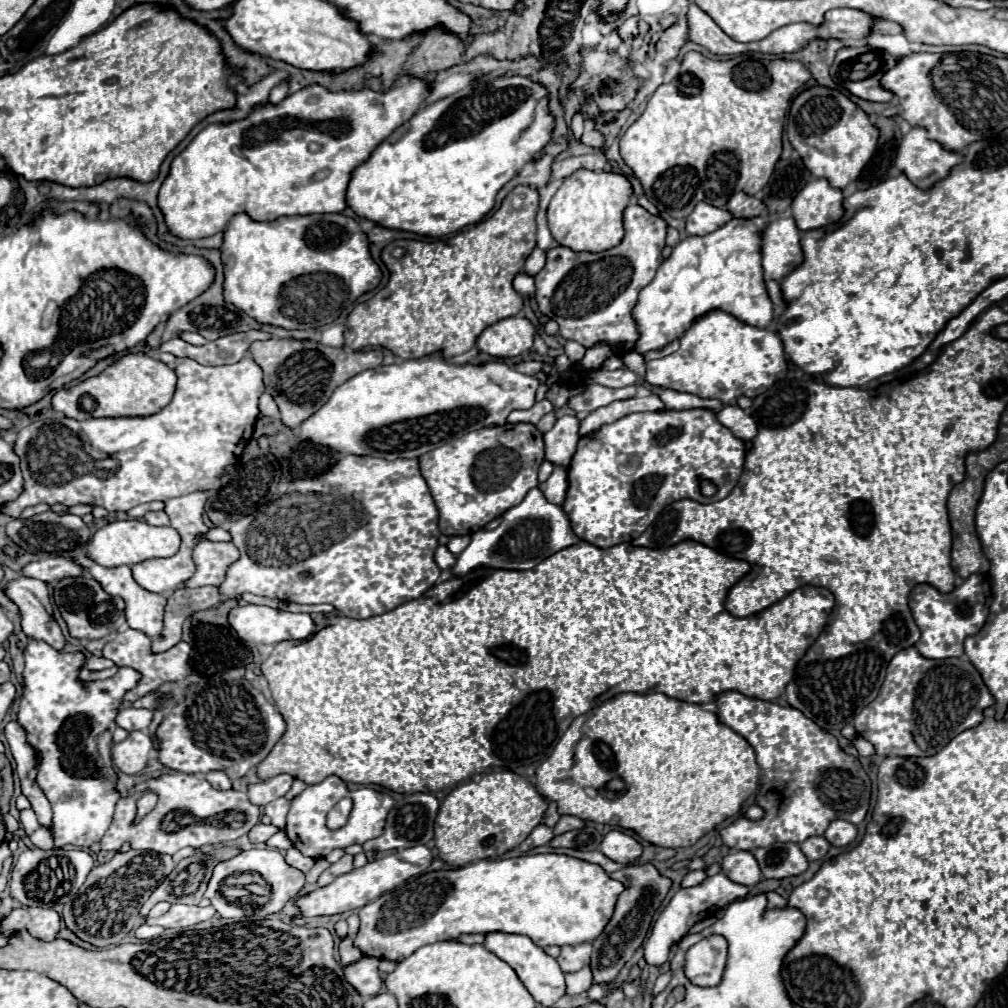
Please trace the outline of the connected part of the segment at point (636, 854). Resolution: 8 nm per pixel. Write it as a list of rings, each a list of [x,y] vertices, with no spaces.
[[[610,830],[602,844],[600,844],[600,850],[602,854],[606,854],[610,860],[614,862],[620,862],[620,864],[632,864],[640,858],[642,854],[642,846],[636,838],[632,838],[630,834],[626,832],[620,832],[620,830]]]

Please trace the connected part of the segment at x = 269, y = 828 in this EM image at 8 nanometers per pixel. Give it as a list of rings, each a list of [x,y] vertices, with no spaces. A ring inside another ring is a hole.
[[[258,822],[250,832],[248,832],[248,838],[252,844],[262,844],[266,842],[274,832],[278,832],[278,828],[274,824],[264,824],[264,822]]]

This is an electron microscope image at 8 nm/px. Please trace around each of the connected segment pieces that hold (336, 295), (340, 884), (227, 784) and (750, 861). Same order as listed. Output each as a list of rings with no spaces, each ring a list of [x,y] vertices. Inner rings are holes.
[[[246,212],[234,216],[224,232],[224,300],[244,310],[260,324],[274,324],[288,330],[322,328],[332,324],[342,310],[350,308],[358,296],[374,290],[382,280],[382,270],[374,262],[368,238],[354,218],[344,214],[282,216],[272,222],[250,220]]]
[[[414,846],[414,848],[406,848],[406,850],[396,850],[384,858],[366,862],[362,868],[352,868],[350,872],[336,876],[328,886],[316,888],[310,894],[298,896],[294,900],[294,906],[298,908],[300,916],[304,918],[314,918],[314,916],[332,916],[332,914],[342,914],[348,910],[356,910],[366,906],[368,902],[376,900],[378,896],[382,896],[388,890],[394,890],[396,886],[400,886],[402,882],[406,882],[412,876],[424,874],[428,870],[432,862],[432,852],[426,846]]]
[[[208,772],[206,780],[216,788],[216,790],[230,790],[232,782],[224,772]]]
[[[738,850],[738,852],[730,852],[722,858],[722,872],[738,884],[744,886],[754,886],[760,882],[760,868],[758,862],[754,860],[752,852],[746,850]]]

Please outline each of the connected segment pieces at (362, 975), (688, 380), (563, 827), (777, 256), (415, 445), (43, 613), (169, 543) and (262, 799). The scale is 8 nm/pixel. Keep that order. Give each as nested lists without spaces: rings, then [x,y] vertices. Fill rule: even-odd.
[[[362,956],[358,962],[344,966],[344,976],[346,980],[364,996],[370,998],[380,992],[382,986],[382,976],[378,972],[378,958],[372,956]]]
[[[710,310],[696,318],[682,334],[680,348],[664,358],[646,362],[646,380],[650,384],[690,392],[700,398],[716,398],[724,404],[736,404],[738,396],[754,398],[788,372],[782,340],[768,328],[744,324],[722,310]]]
[[[562,816],[552,830],[554,830],[554,834],[564,834],[564,832],[568,832],[568,830],[582,828],[582,826],[584,826],[584,822],[582,822],[580,818],[576,818],[576,816]]]
[[[792,218],[772,220],[762,232],[762,266],[766,280],[782,280],[804,260],[800,230]]]
[[[432,354],[420,360],[378,366],[372,370],[364,370],[358,376],[346,380],[346,384],[338,386],[332,392],[330,400],[318,412],[314,412],[314,416],[306,418],[298,426],[296,438],[300,442],[308,440],[354,456],[378,456],[386,460],[420,458],[428,450],[444,444],[446,440],[452,440],[454,436],[464,436],[466,432],[484,426],[504,424],[508,414],[516,408],[532,408],[536,402],[538,384],[540,382],[534,376],[520,374],[518,370],[498,360],[482,366],[456,366],[448,364],[440,354]]]
[[[18,576],[16,580],[10,580],[6,584],[4,594],[10,600],[14,600],[14,604],[20,608],[22,630],[30,638],[44,640],[56,650],[64,648],[66,640],[62,636],[60,626],[52,618],[52,604],[50,604],[50,596],[44,582]]]
[[[128,518],[128,520],[114,520],[114,522],[108,522],[106,526],[102,526],[92,536],[86,554],[94,562],[112,568],[112,566],[120,566],[120,564],[132,566],[132,564],[148,560],[148,558],[166,558],[166,556],[172,556],[174,552],[178,552],[178,548],[180,548],[180,536],[172,526],[158,528],[158,526],[150,526],[144,520]]]
[[[278,774],[274,778],[270,778],[270,780],[260,780],[256,784],[250,784],[246,792],[248,792],[248,798],[250,798],[252,804],[266,806],[268,802],[284,796],[290,790],[292,780],[294,778],[290,774]]]

